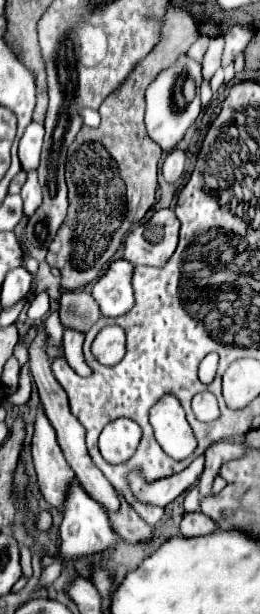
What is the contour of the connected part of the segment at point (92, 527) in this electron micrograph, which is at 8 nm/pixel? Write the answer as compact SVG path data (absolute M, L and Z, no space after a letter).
M73 479L69 483L69 489L65 493L65 503L63 503L63 523L61 523L61 555L56 560L43 569L41 575L41 587L51 585L61 574L62 564L71 557L79 557L79 555L93 555L93 553L101 553L107 547L113 547L117 543L117 535L109 525L107 513L101 507L101 503L95 503L93 497L89 493L85 493L85 489L79 487L77 479Z

